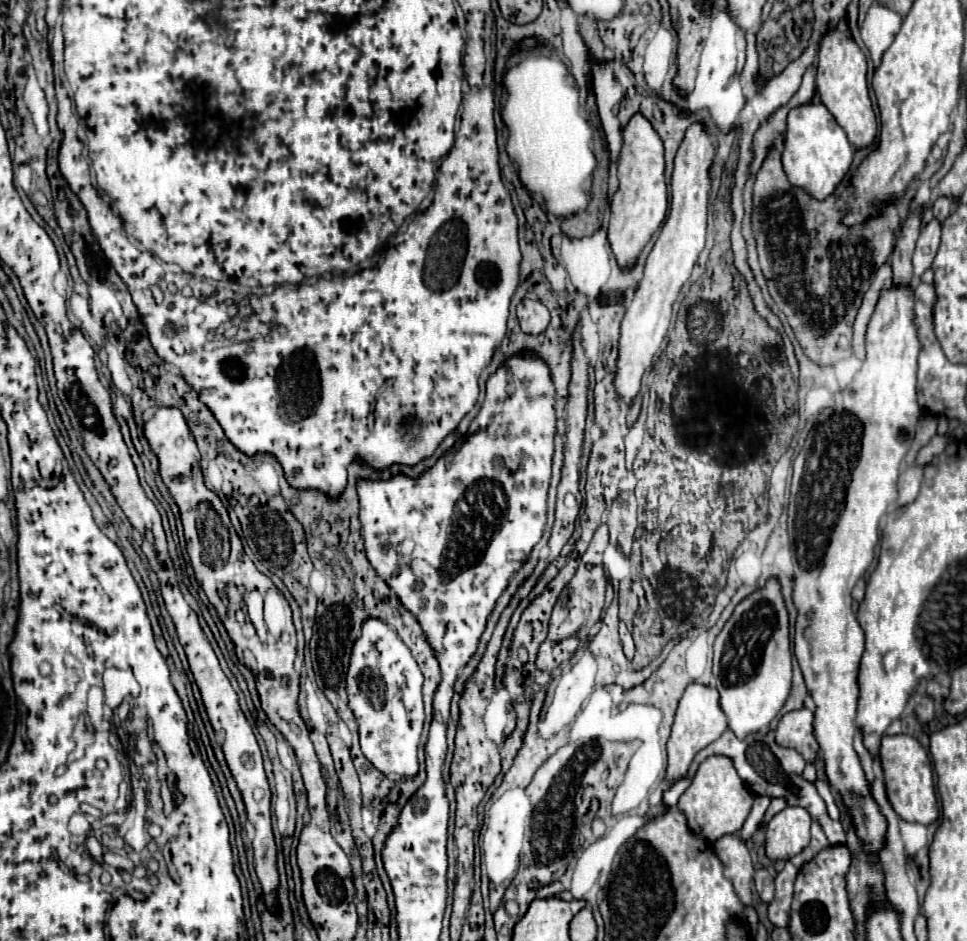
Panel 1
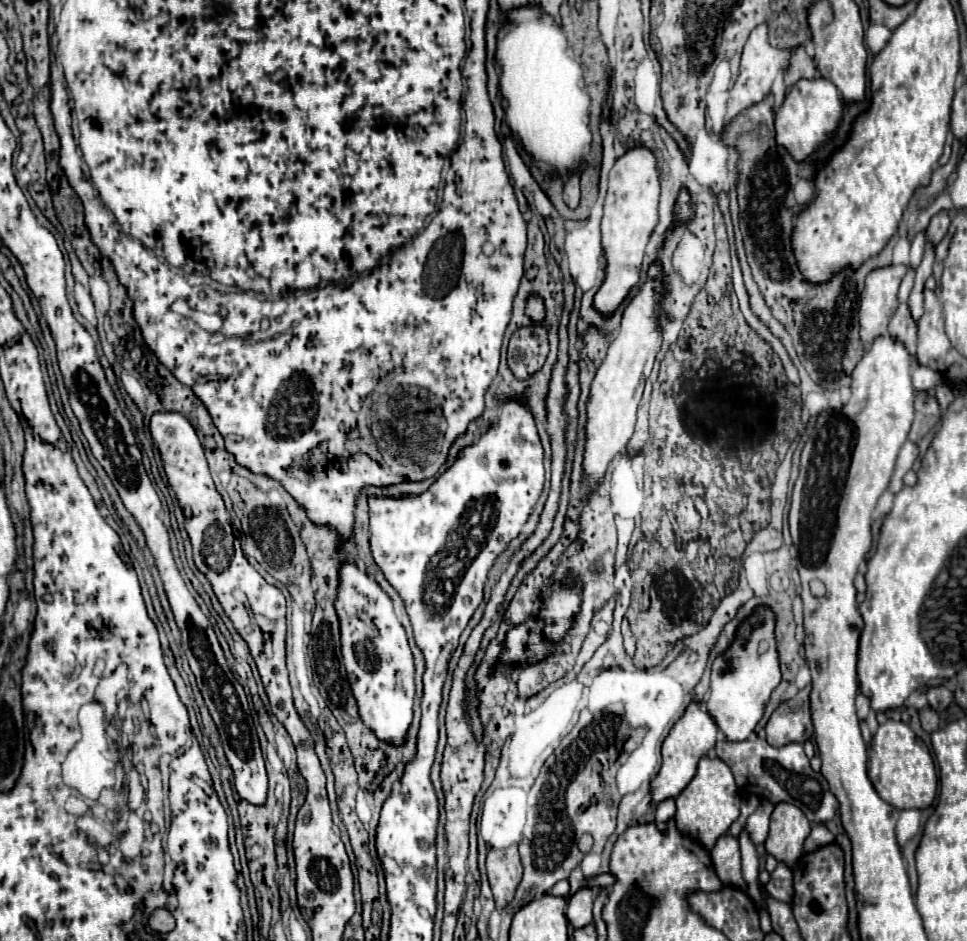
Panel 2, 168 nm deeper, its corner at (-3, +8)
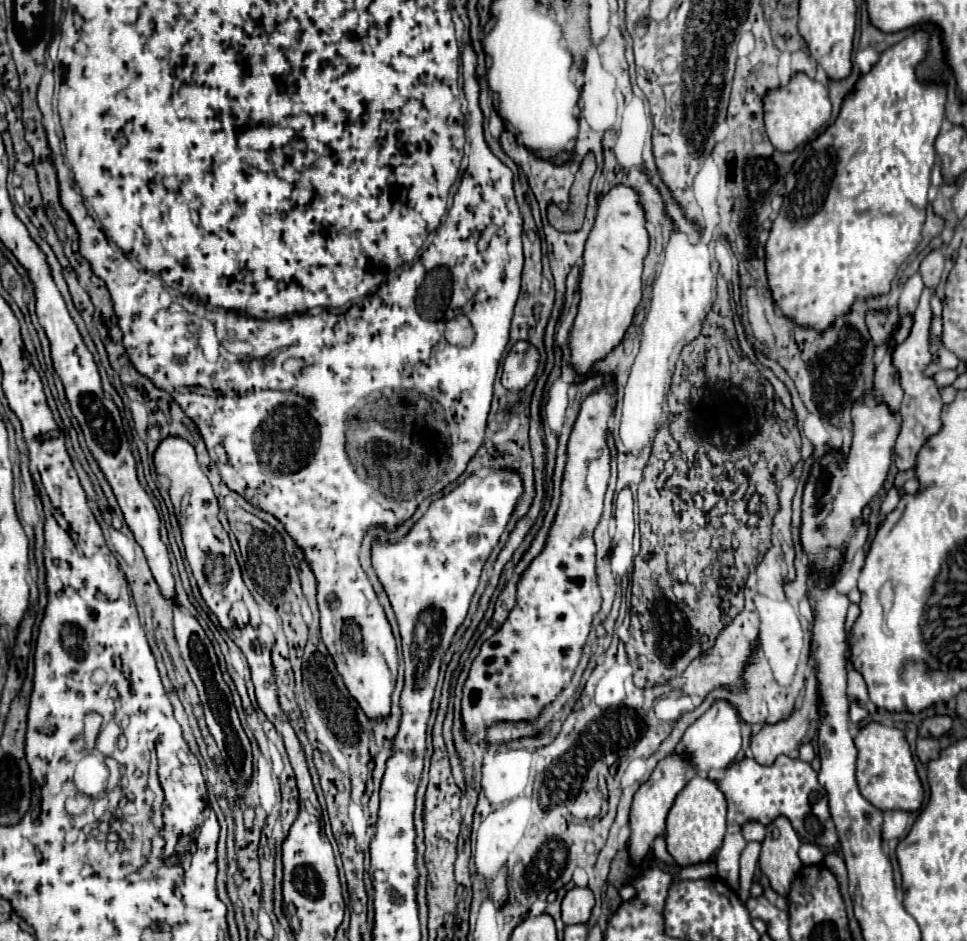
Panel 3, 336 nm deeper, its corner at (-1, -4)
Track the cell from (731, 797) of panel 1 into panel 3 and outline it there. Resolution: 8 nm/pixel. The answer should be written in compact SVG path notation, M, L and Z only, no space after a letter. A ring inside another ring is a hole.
M694 775L686 787L676 795L676 801L666 817L666 845L668 853L680 867L706 863L710 855L722 845L726 833L726 799L718 785L702 775Z

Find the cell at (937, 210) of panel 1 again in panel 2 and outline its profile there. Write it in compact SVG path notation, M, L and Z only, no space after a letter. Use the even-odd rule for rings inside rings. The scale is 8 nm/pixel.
M940 211L930 219L930 225L926 229L926 237L928 241L932 241L934 245L948 233L950 227L950 213L948 211Z

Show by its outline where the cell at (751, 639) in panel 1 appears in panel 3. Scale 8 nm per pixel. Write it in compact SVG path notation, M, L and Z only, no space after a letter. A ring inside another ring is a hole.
M716 701L694 725L686 729L682 735L682 751L688 755L692 767L696 771L710 771L710 769L726 769L736 753L740 751L740 719L736 709L732 709L726 701Z

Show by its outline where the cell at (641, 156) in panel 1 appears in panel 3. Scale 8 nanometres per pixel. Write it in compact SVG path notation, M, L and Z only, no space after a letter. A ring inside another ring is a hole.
M616 185L598 203L594 229L586 241L584 265L580 269L580 303L568 337L570 365L578 375L590 373L596 361L616 349L628 331L634 311L640 303L642 261L648 253L648 233L644 227L644 211L638 193L630 187Z

